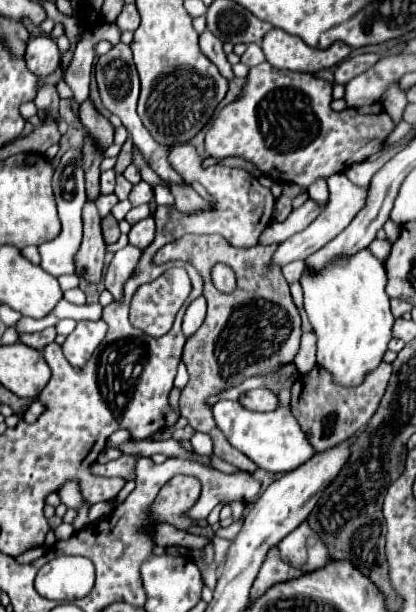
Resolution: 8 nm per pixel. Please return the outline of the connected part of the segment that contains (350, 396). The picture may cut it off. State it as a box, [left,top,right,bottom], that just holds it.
[292,361,392,453]

